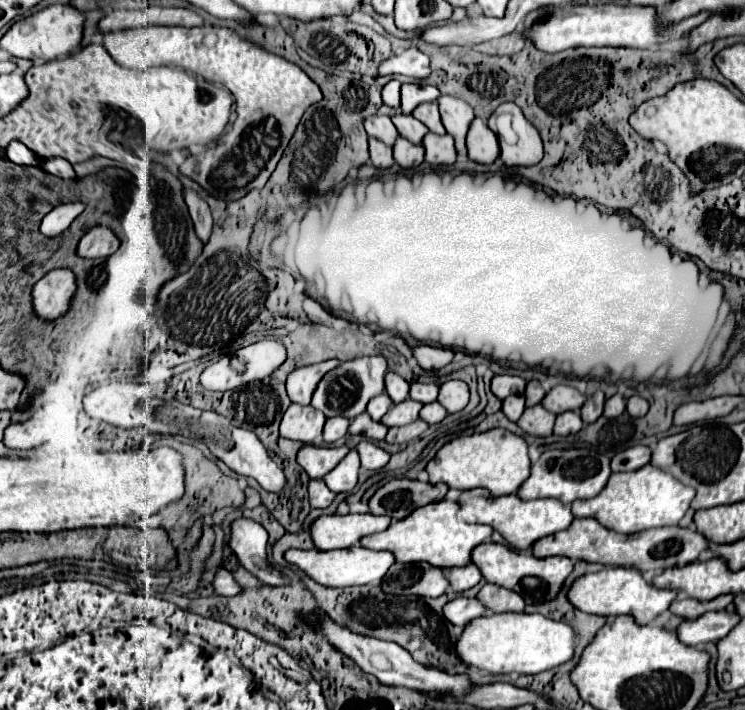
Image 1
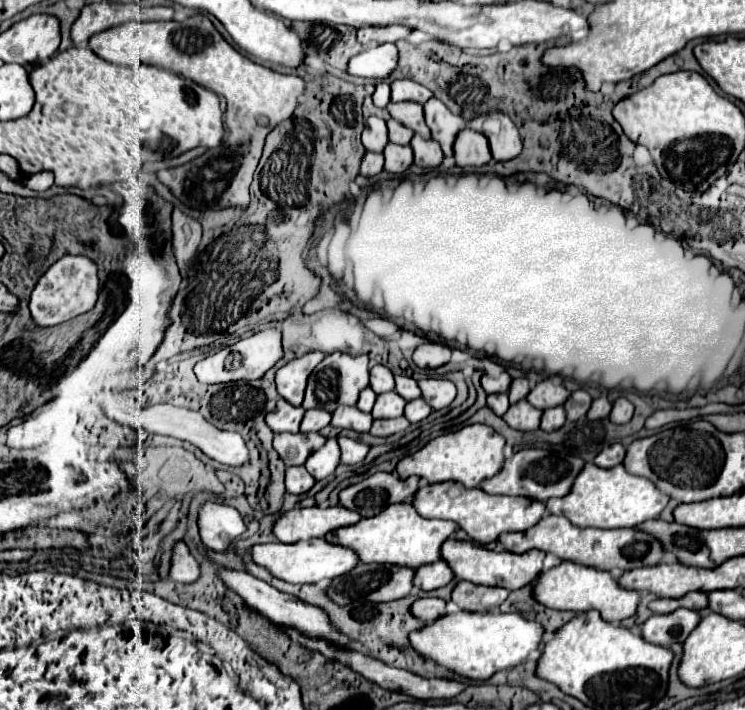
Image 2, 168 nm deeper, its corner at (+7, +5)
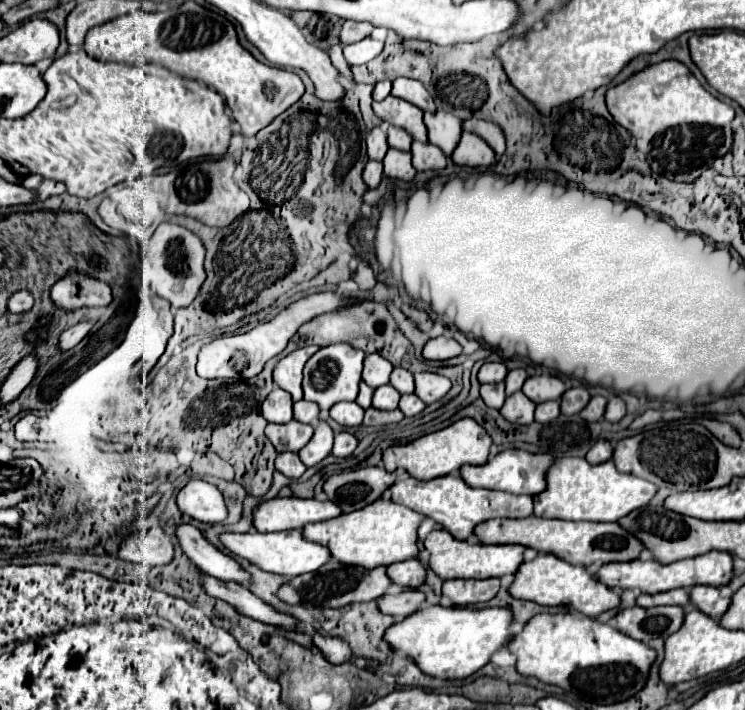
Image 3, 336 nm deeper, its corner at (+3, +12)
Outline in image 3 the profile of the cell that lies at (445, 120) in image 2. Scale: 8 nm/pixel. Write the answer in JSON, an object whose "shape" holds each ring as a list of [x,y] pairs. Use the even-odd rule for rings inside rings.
{"shape":[[[438,108],[436,112],[424,114],[424,124],[428,128],[428,140],[442,148],[446,156],[450,156],[462,134],[462,120],[452,112]]]}

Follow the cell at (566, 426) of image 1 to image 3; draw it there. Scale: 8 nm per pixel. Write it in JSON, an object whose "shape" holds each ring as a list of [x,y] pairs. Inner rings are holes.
{"shape":[[[542,402],[536,406],[536,422],[548,424],[560,416],[560,402]]]}

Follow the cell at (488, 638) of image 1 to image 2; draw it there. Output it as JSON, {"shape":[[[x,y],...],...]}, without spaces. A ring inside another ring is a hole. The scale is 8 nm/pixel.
{"shape":[[[458,611],[438,617],[434,623],[424,625],[408,635],[410,645],[416,653],[434,663],[454,671],[460,677],[474,681],[486,681],[496,671],[510,669],[524,661],[530,651],[540,647],[542,625],[524,619],[520,613],[468,613]]]}

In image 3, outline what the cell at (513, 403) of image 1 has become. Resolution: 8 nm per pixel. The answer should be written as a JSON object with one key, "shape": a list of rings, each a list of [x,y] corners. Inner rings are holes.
{"shape":[[[482,384],[480,388],[480,396],[486,402],[486,406],[490,408],[502,408],[502,404],[506,402],[506,392],[504,392],[504,384]]]}

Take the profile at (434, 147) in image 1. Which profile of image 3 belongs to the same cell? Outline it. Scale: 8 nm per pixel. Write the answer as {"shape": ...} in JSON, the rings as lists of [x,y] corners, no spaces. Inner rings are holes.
{"shape":[[[412,142],[412,164],[418,172],[440,170],[446,166],[446,156],[438,146],[434,146],[430,142],[428,144]]]}

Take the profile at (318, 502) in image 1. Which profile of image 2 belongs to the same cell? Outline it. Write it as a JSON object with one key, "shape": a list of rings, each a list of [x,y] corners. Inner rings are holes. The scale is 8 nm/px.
{"shape":[[[286,467],[284,485],[286,485],[286,491],[288,491],[288,493],[302,495],[302,493],[306,493],[314,483],[316,483],[314,477],[312,477],[304,467]]]}

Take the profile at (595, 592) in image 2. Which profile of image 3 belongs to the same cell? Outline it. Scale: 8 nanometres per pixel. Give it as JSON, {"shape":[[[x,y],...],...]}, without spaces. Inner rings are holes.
{"shape":[[[538,554],[536,560],[524,562],[518,568],[514,584],[510,586],[510,594],[514,598],[532,600],[542,606],[562,606],[564,604],[590,618],[596,618],[606,610],[618,608],[622,602],[620,592],[602,584],[596,574],[590,574],[584,566],[572,566],[570,562],[566,562],[554,554]]]}

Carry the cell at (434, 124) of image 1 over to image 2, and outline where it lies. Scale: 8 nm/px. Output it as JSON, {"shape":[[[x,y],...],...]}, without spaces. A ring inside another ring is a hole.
{"shape":[[[404,101],[404,103],[388,103],[386,109],[388,109],[392,119],[396,119],[404,127],[412,129],[414,133],[422,135],[424,139],[430,139],[430,129],[424,123],[424,109],[422,109],[422,105]]]}

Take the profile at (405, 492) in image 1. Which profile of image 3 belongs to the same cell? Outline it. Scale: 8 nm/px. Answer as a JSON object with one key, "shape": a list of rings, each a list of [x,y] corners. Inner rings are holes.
{"shape":[[[382,466],[360,468],[360,470],[330,476],[324,484],[324,492],[344,512],[352,512],[382,498],[382,494],[394,482],[396,476],[384,470]]]}

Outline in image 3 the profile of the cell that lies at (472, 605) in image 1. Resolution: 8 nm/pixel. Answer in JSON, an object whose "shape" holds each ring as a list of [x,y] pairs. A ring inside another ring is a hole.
{"shape":[[[406,590],[400,596],[382,596],[378,600],[378,606],[384,614],[394,616],[398,622],[406,616],[414,614],[420,604],[424,604],[424,594],[420,590]]]}

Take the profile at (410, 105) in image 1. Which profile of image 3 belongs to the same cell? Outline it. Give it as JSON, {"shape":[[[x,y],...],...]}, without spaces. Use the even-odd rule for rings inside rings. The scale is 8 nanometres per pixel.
{"shape":[[[396,78],[392,82],[392,94],[396,98],[404,98],[404,100],[416,104],[424,112],[434,110],[434,100],[432,100],[430,92],[418,80],[412,80],[412,78]]]}

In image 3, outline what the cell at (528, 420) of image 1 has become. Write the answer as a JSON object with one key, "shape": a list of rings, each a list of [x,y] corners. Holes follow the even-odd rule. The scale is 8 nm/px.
{"shape":[[[514,392],[512,396],[508,396],[508,400],[502,406],[502,416],[510,422],[516,424],[532,424],[534,422],[534,408],[536,404],[526,398],[522,392]]]}

